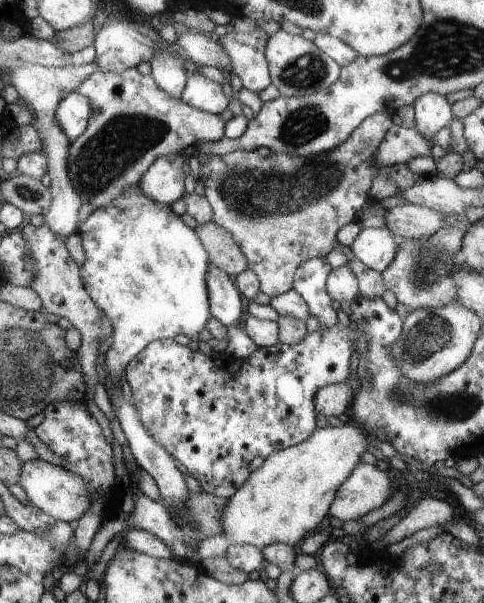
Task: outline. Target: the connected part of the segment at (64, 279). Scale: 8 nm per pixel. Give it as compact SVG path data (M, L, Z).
M44 222L40 227L28 224L23 227L23 237L29 242L30 245L30 258L34 261L32 264L36 269L33 283L30 285L33 291L39 295L42 301L42 307L45 307L50 313L59 315L59 317L65 317L71 321L75 329L79 329L79 333L82 335L81 346L76 352L77 361L81 364L82 372L87 376L87 394L89 396L89 413L97 424L102 427L101 432L107 442L113 447L115 439L112 434L112 430L109 427L110 420L105 414L95 405L93 401L93 394L95 391L95 385L97 382L102 382L101 370L99 369L99 351L98 343L104 337L111 336L113 326L104 312L99 311L99 308L85 288L83 287L82 277L80 276L80 268L77 261L71 257L71 253L65 246L66 237L60 236L55 233L47 222Z

